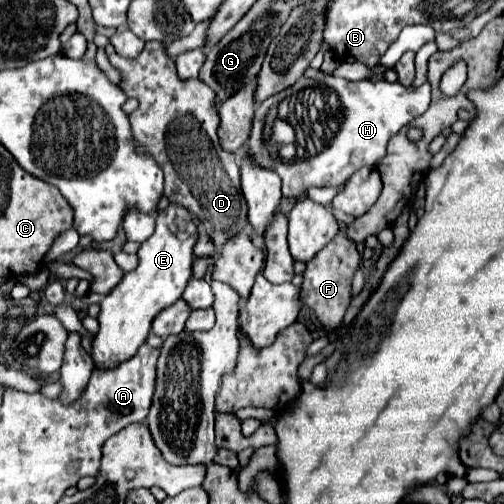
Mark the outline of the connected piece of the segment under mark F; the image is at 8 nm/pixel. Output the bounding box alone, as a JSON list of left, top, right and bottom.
[301,235,361,331]

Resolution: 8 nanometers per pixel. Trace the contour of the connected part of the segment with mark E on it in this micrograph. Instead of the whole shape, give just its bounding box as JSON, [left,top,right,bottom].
[93,203,199,367]

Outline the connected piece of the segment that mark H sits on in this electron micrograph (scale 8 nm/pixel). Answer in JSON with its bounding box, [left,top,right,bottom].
[249,77,431,197]

